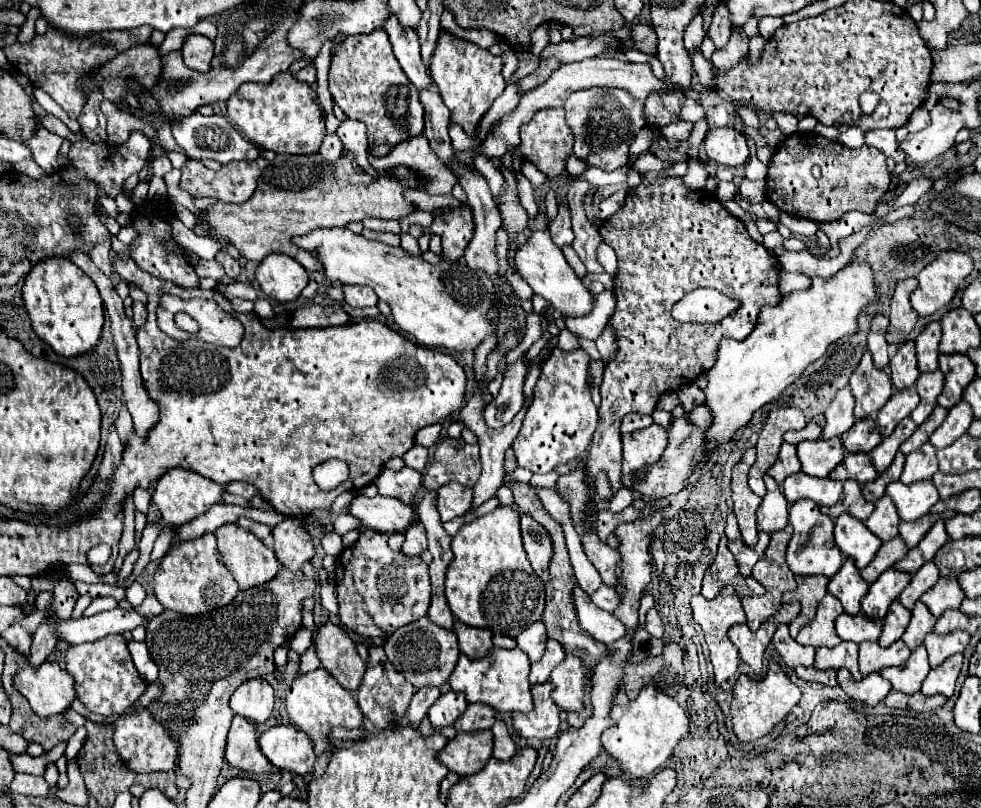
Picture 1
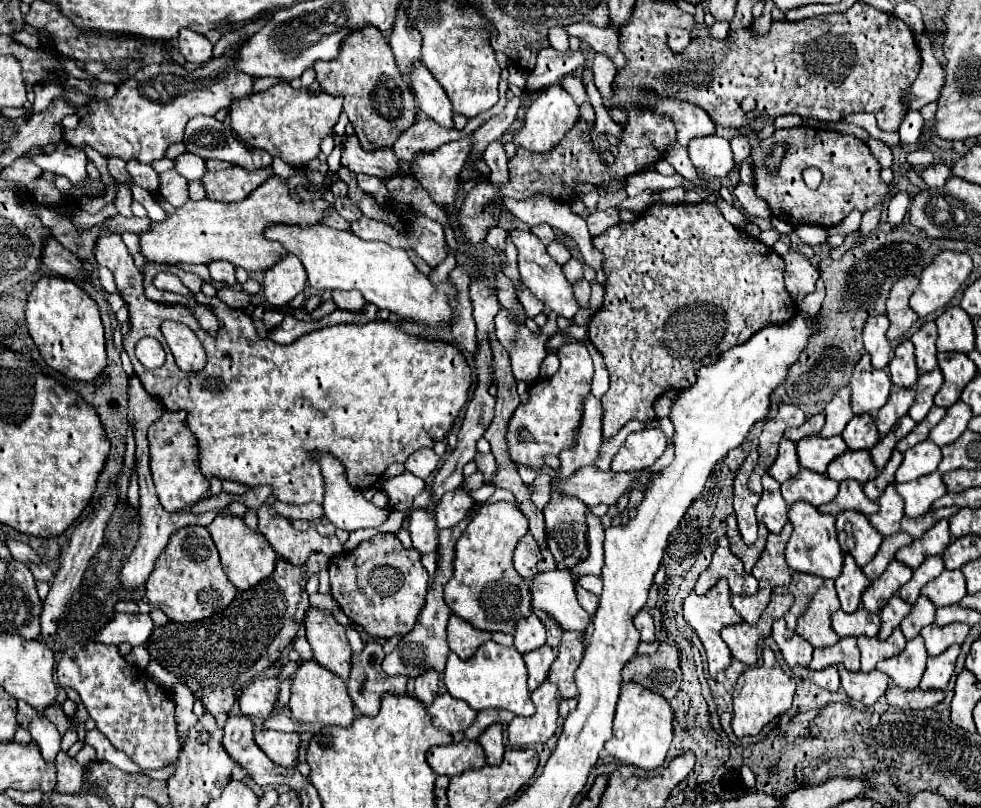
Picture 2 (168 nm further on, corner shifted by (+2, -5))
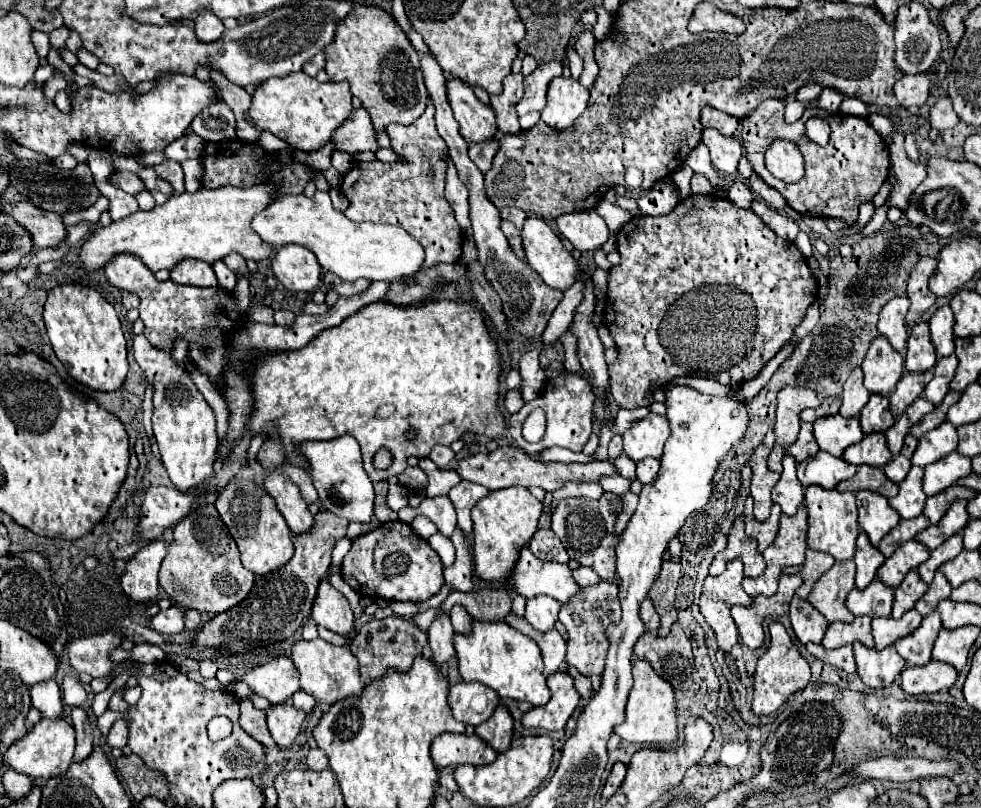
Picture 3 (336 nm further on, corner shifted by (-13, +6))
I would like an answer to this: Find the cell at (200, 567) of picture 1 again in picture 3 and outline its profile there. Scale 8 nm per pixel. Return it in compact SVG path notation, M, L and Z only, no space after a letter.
M214 506L194 508L174 528L168 556L160 566L160 586L180 608L196 608L206 614L220 614L242 602L254 586L254 574L240 564L234 538Z

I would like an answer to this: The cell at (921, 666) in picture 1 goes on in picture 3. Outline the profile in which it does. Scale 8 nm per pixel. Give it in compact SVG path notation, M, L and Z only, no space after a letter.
M934 610L932 614L924 616L922 624L906 638L896 640L896 652L906 660L910 666L924 666L932 660L932 644L942 628L940 614Z

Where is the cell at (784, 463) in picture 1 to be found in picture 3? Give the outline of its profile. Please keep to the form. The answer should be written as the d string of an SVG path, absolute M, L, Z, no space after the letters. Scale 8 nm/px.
M802 422L802 426L800 426L800 434L798 434L798 440L786 450L786 454L794 456L794 460L800 464L802 460L812 458L818 450L820 450L820 448L818 448L818 444L816 444L816 440L814 440L812 424Z

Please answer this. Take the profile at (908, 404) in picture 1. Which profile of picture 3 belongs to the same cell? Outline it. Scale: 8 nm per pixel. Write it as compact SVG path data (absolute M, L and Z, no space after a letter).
M906 372L902 376L902 380L898 382L894 394L890 396L890 410L896 416L902 416L904 410L922 396L924 386L932 380L932 372L918 372L918 374L910 374Z

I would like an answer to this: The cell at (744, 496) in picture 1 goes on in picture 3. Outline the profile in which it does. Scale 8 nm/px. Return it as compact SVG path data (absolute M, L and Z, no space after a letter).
M766 432L762 444L756 448L756 452L750 458L750 468L752 468L752 486L750 494L754 498L754 516L756 520L766 520L770 516L770 492L774 484L778 482L778 474L770 472L766 468L766 458L770 456L770 450L774 446L774 432Z

